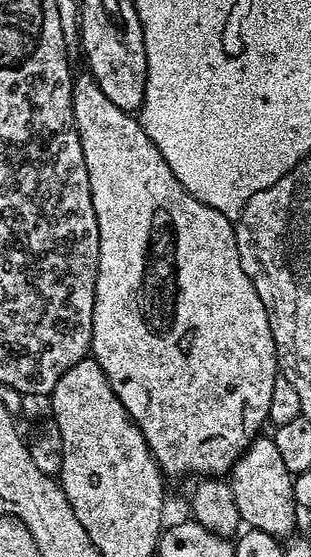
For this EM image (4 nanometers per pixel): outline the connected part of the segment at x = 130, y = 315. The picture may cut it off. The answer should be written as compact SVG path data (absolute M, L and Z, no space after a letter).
M90 72L76 76L73 81L73 107L75 108L75 126L79 138L83 141L85 151L85 167L89 167L89 187L93 195L93 211L97 215L99 228L99 266L97 267L97 287L93 303L93 335L91 336L90 356L95 358L101 369L105 371L107 381L113 387L117 399L127 409L136 427L145 435L147 446L155 457L159 468L168 478L183 477L186 473L199 473L203 477L222 478L230 474L239 461L239 457L255 442L256 437L264 432L263 425L268 424L269 402L273 395L273 383L280 376L279 360L275 354L273 331L269 327L269 315L265 311L265 303L261 303L261 295L253 287L249 275L245 275L245 267L241 267L241 255L237 251L235 225L232 218L221 215L221 211L201 203L180 183L177 175L165 163L161 151L145 135L134 116L124 109L109 103L100 91Z

